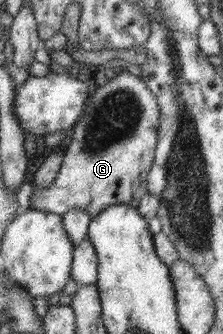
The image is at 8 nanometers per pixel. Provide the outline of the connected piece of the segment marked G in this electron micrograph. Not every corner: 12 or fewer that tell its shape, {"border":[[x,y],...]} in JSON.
{"border":[[124,69],[88,97],[30,209],[137,207],[157,98]]}

